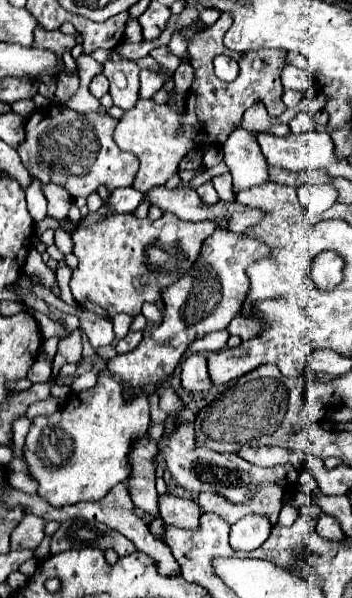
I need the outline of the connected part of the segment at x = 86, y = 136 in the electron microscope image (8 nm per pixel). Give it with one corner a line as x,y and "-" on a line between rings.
53,107
53,117
45,109
43,115
29,115
25,125
25,141
17,147
17,153
21,157
23,167
31,173
31,177
39,179
41,183
57,183
65,187
71,197
87,197
89,193
97,191
99,185
105,185
109,191
117,187
131,187
139,169
139,159
135,155
121,151
113,141
113,129
117,121
109,115
97,115
97,113
77,113
65,107

